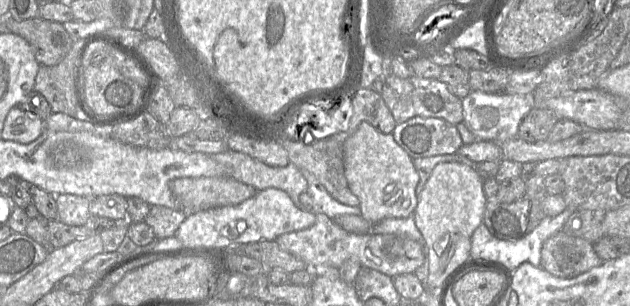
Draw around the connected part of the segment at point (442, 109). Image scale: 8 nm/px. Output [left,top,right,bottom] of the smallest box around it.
[381,74,463,126]

